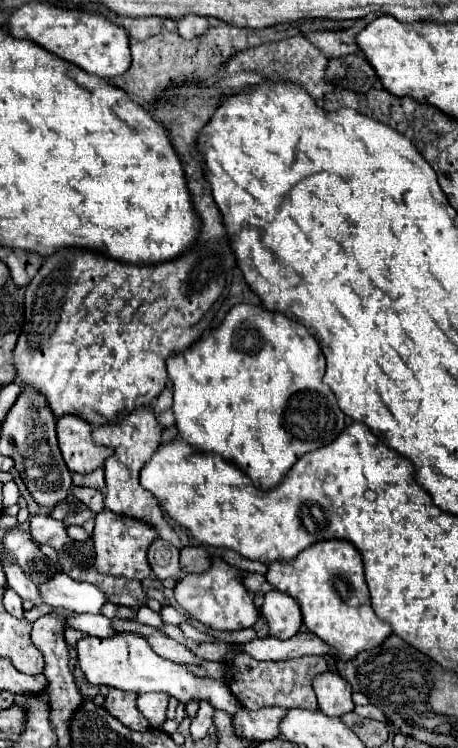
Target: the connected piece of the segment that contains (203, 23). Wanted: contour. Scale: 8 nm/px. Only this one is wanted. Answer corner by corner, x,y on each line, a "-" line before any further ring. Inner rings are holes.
189,14
185,18
181,18
177,22
177,32
185,38
185,40
191,40
191,38
197,38
201,36
205,30
209,30
209,24
207,24
207,18
203,16
195,16
195,14

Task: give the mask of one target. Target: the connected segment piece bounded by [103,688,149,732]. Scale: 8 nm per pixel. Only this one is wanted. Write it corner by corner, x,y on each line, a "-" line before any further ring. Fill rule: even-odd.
111,688
109,694
107,694
107,698
105,698
103,708
113,718
117,718
121,724
129,726
131,730
143,732
143,730
149,728
149,722
147,722
145,716
139,714
139,710
135,706
135,700
137,700
137,694
133,694
133,692
123,692
123,690

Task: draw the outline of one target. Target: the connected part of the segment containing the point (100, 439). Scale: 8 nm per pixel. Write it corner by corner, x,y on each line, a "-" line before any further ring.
143,406
143,408
133,410
129,416
125,416
117,424
105,424
105,426
93,428
93,440
97,444
111,446
115,450
113,456
109,456
107,462
105,462
105,482
107,482
105,508
113,510
115,514
135,516
135,518
141,518
143,522
153,524
157,528
157,532
159,532
159,538
171,542
175,548
181,550
183,546
179,542
179,536
167,524
167,520
163,518
163,512
159,508
157,498
139,484
139,470
149,460
149,456
153,456
153,452
159,448
161,432
163,432
163,428
157,424
157,418
155,418
153,410
151,410
151,406

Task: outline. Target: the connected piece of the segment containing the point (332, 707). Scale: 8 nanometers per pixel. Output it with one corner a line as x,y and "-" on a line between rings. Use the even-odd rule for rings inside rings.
337,672
317,674
313,678
313,690
319,700
319,710
327,716
341,716
353,710
351,686

